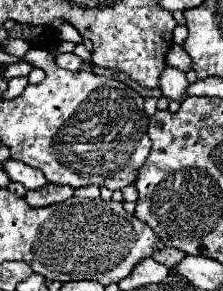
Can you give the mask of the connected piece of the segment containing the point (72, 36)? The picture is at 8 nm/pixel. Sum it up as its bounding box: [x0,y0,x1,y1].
[58,23,82,43]

